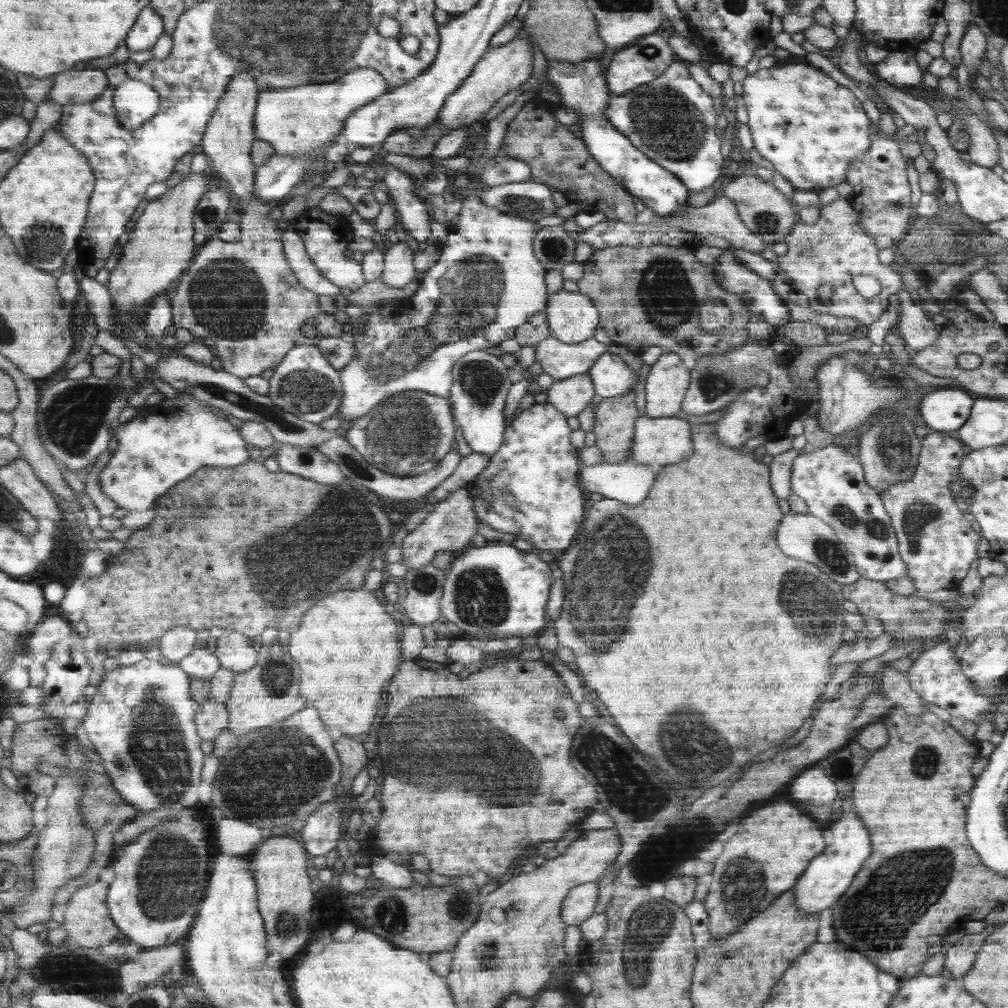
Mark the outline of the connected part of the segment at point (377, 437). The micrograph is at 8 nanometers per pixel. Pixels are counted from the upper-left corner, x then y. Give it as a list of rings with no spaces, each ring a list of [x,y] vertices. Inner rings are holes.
[[[406,390],[379,402],[371,412],[352,421],[346,440],[367,463],[386,474],[412,477],[432,470],[453,447],[454,420],[448,398],[422,390]]]

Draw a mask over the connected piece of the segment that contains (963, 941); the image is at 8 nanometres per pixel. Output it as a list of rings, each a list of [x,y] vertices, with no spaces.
[[[987,925],[983,932],[965,934],[955,944],[948,946],[944,966],[954,979],[961,979],[972,968],[984,938],[992,934],[993,930],[996,930],[996,926]]]

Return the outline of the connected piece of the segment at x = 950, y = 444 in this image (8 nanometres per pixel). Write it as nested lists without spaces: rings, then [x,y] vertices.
[[[932,429],[921,440],[919,463],[915,468],[914,477],[910,481],[889,486],[880,494],[897,536],[900,558],[908,566],[907,576],[912,580],[912,588],[915,592],[925,594],[925,596],[920,596],[921,598],[926,598],[927,594],[932,594],[936,590],[952,588],[956,582],[956,576],[958,576],[958,582],[962,582],[972,562],[978,558],[976,546],[978,546],[980,536],[976,536],[976,532],[970,526],[970,520],[964,518],[964,514],[958,510],[958,506],[954,504],[955,500],[952,500],[950,496],[950,484],[956,480],[961,462],[970,451],[972,448],[966,443],[962,444],[956,438],[946,436],[945,431]]]

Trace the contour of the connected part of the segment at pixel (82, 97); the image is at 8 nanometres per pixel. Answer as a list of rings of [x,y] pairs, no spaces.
[[[84,70],[84,72],[64,72],[56,76],[50,100],[64,105],[84,104],[98,100],[111,85],[106,70]]]

